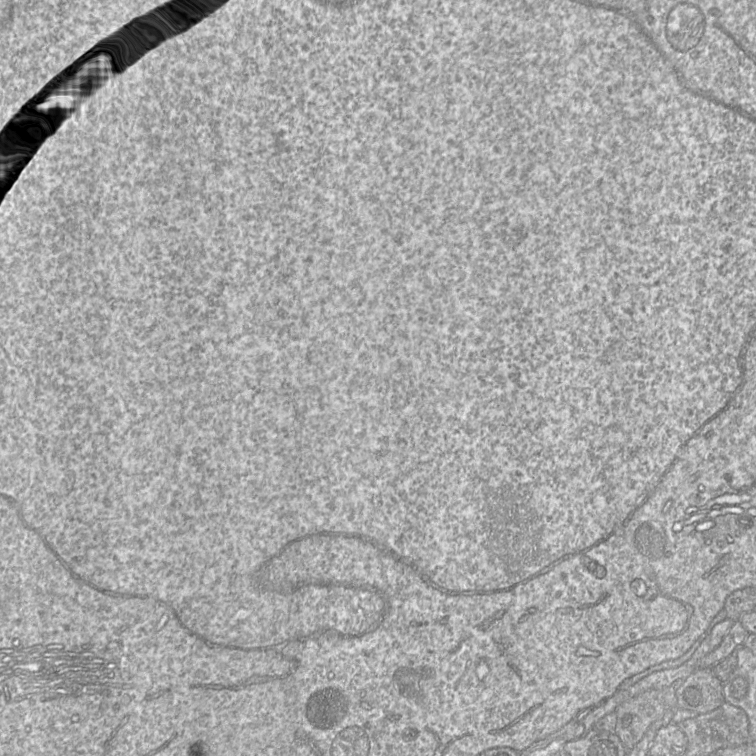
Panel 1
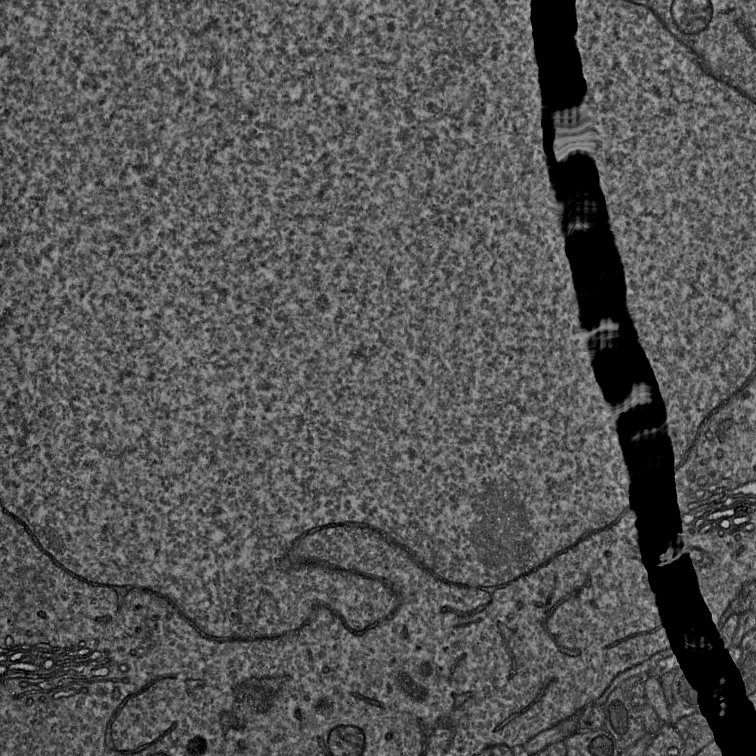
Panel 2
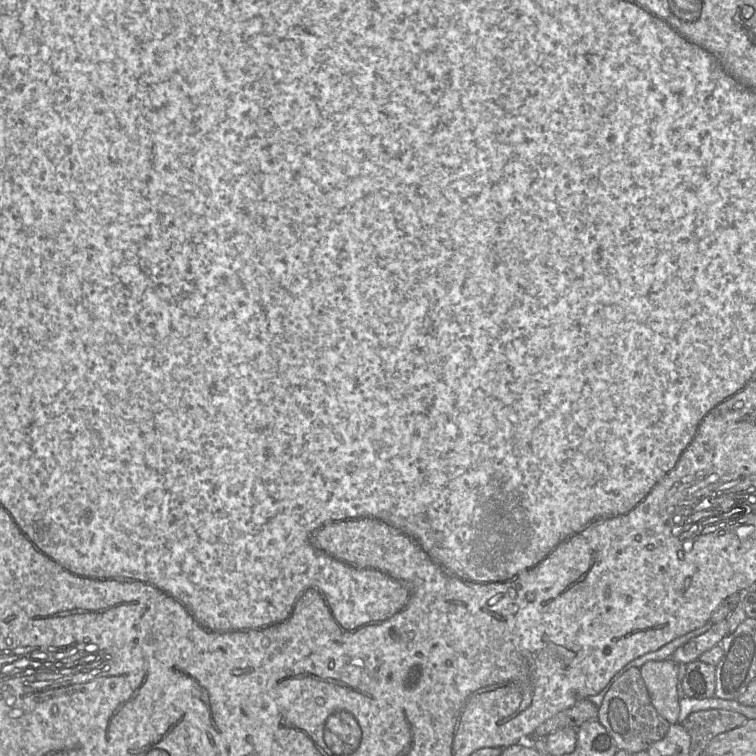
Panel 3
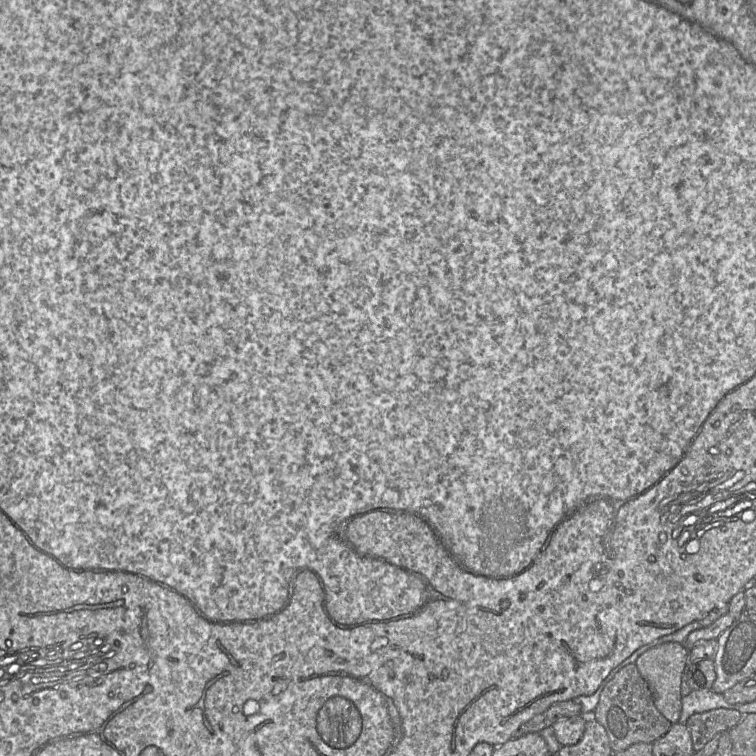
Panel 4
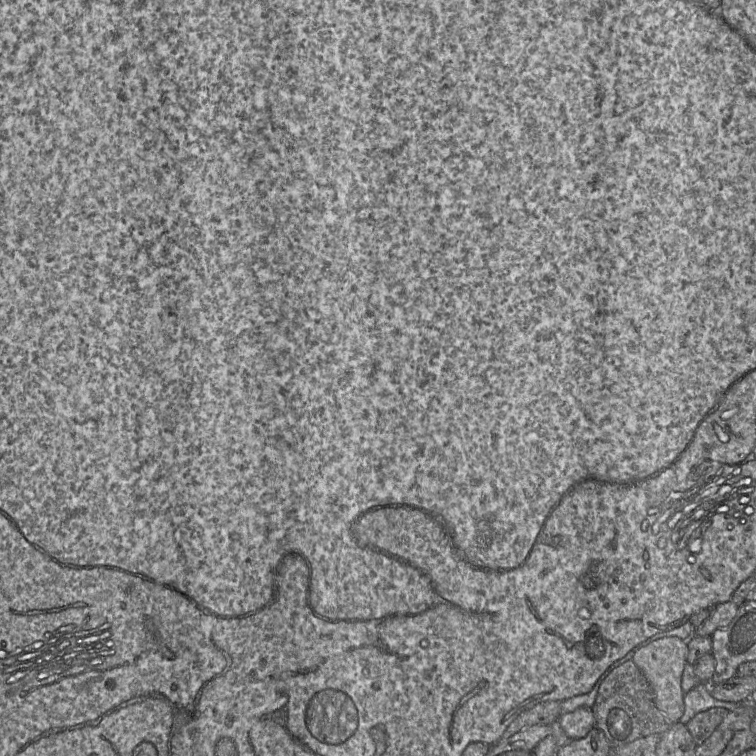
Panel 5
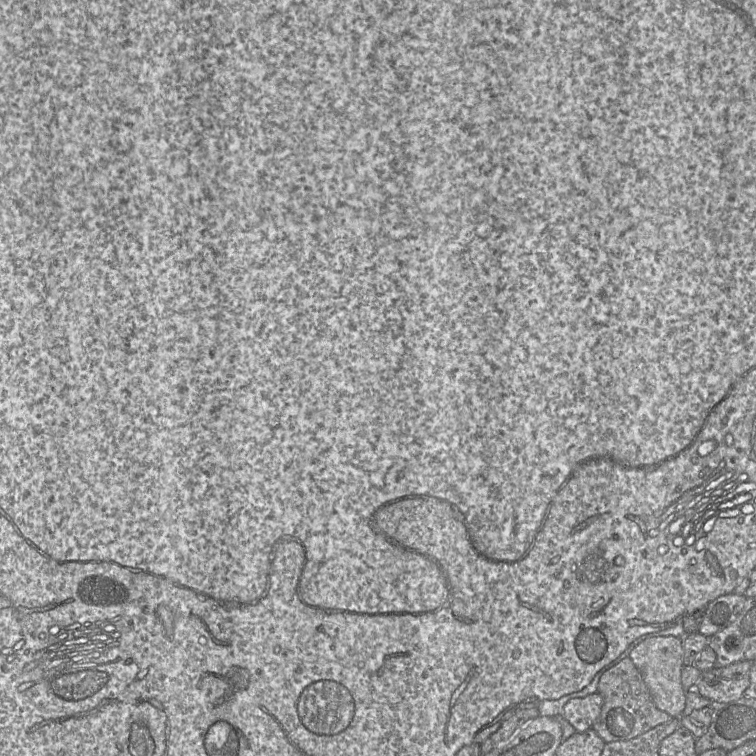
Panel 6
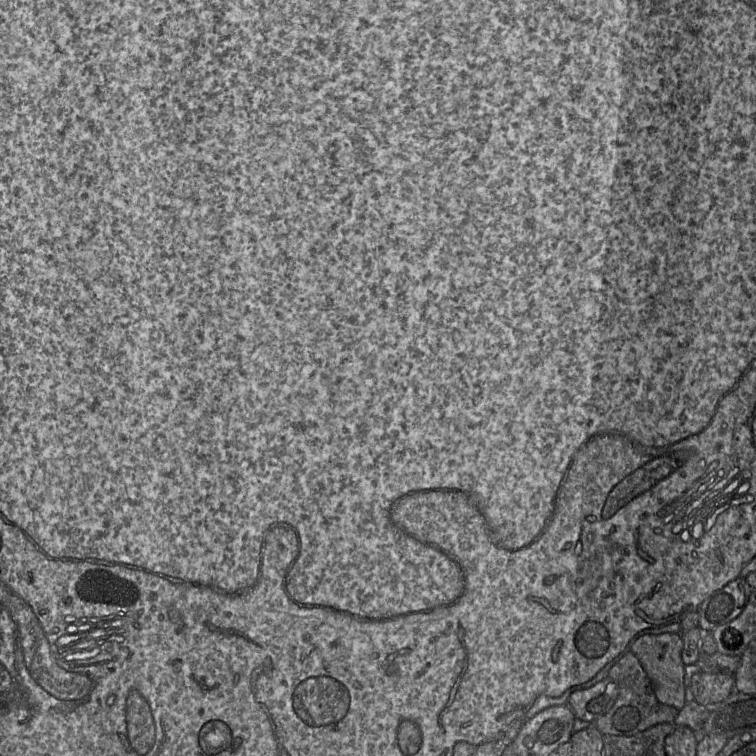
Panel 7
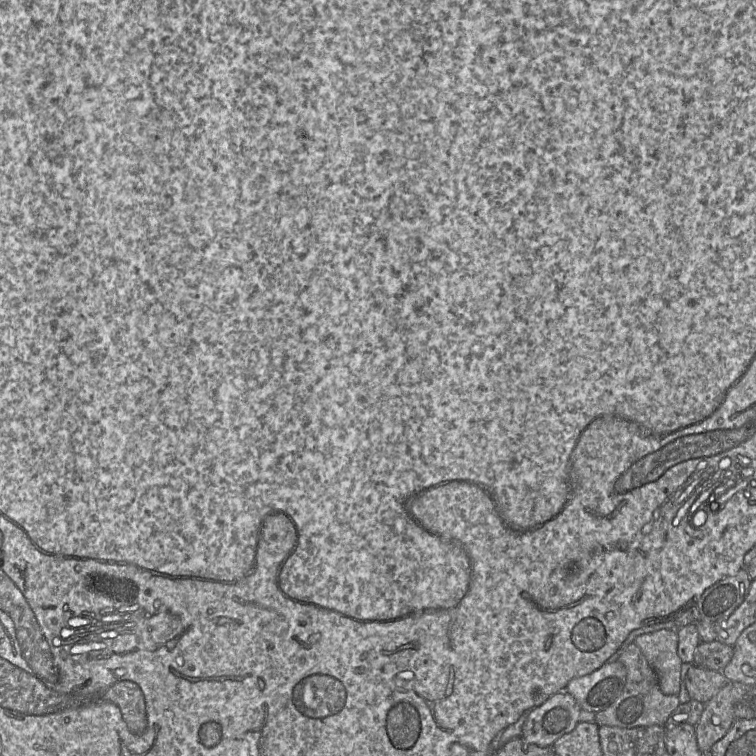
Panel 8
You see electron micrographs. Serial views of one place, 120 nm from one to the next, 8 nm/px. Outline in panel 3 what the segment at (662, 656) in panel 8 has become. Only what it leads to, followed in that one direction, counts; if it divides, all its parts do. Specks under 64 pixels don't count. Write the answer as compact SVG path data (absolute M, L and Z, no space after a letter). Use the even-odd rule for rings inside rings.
M672 659L647 661L640 668L656 711L669 724L678 723L680 698L677 692L678 664Z

